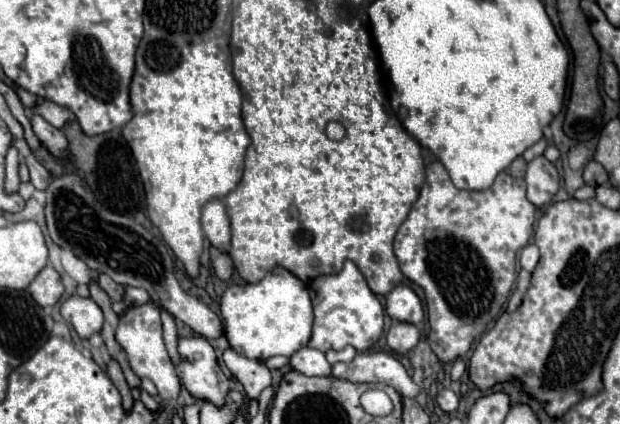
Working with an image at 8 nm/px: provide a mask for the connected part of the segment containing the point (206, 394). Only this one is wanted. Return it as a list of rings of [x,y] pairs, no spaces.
[[[179,337],[179,365],[176,372],[183,383],[183,387],[197,399],[211,401],[215,405],[223,405],[227,401],[229,391],[229,379],[225,379],[225,373],[221,371],[217,363],[217,355],[211,347],[211,343],[203,337]]]

